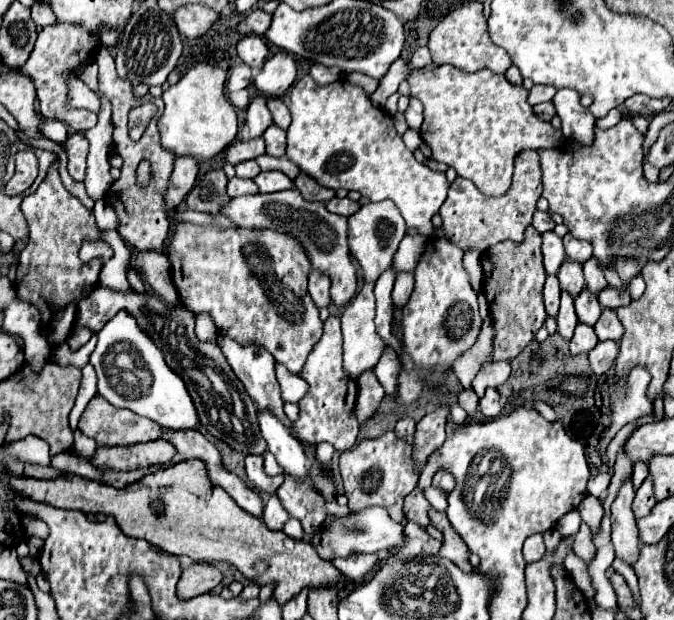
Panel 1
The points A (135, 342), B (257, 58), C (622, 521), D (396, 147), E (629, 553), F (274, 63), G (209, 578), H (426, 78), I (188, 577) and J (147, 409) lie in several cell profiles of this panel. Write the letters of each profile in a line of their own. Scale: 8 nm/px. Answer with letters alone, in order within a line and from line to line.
A J
B
C E
D
F
G I
H

